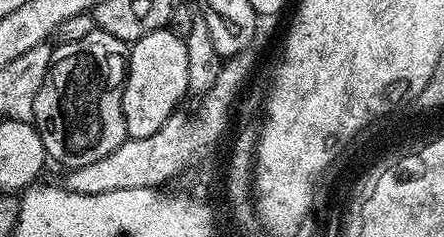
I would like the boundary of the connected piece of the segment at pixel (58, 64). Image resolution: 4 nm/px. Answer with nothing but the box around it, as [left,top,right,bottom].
[32,27,127,171]

